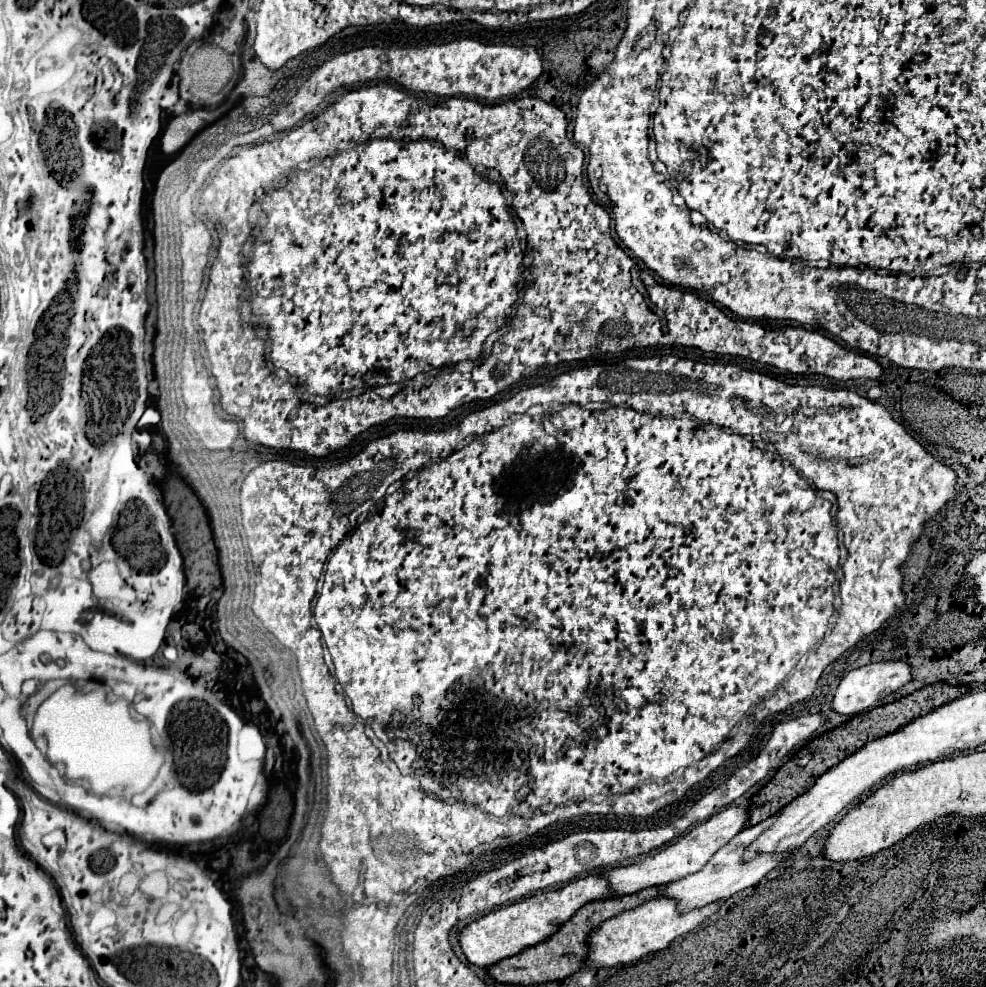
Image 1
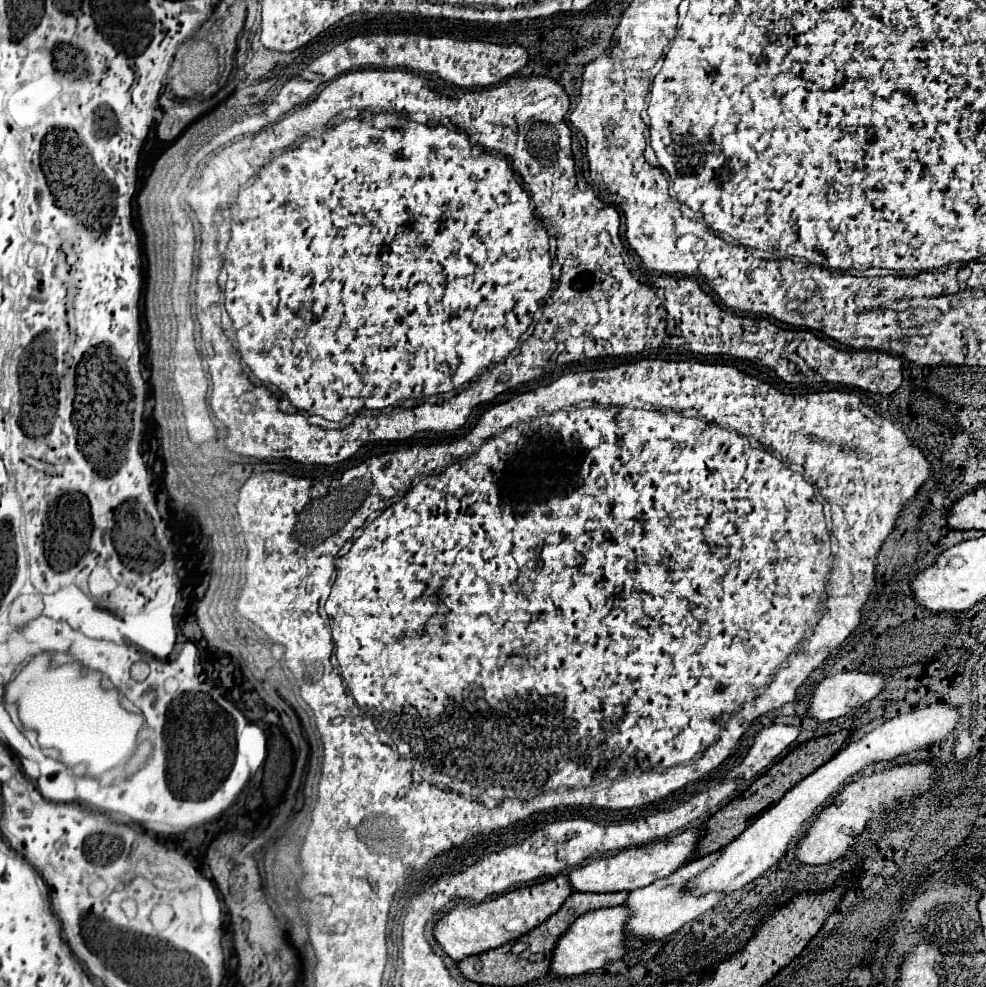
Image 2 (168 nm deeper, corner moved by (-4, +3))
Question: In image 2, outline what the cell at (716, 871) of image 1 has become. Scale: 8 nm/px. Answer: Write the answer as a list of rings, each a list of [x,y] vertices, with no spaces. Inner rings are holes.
[[[720,849],[714,853],[708,853],[696,861],[692,861],[692,865],[684,865],[684,869],[678,869],[676,873],[672,873],[672,877],[664,877],[660,881],[654,881],[652,885],[646,885],[644,889],[636,889],[630,893],[628,901],[624,905],[632,907],[632,919],[626,925],[626,933],[636,935],[636,937],[646,937],[646,939],[662,939],[674,931],[678,931],[684,923],[690,923],[694,919],[698,919],[702,913],[706,913],[708,909],[716,907],[726,893],[706,893],[706,895],[694,895],[688,891],[688,881],[692,881],[696,875],[700,875],[702,871],[706,871],[718,857],[720,857]]]

